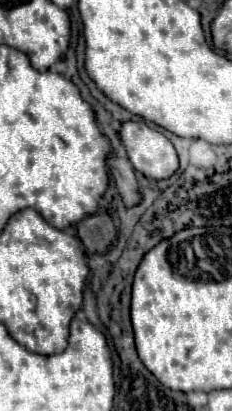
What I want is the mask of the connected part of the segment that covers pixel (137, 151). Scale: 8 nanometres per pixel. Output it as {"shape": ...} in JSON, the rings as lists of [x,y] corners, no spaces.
{"shape":[[[126,121],[122,123],[118,135],[126,147],[130,163],[144,177],[166,179],[178,169],[174,145],[160,131],[148,127],[146,123]]]}

